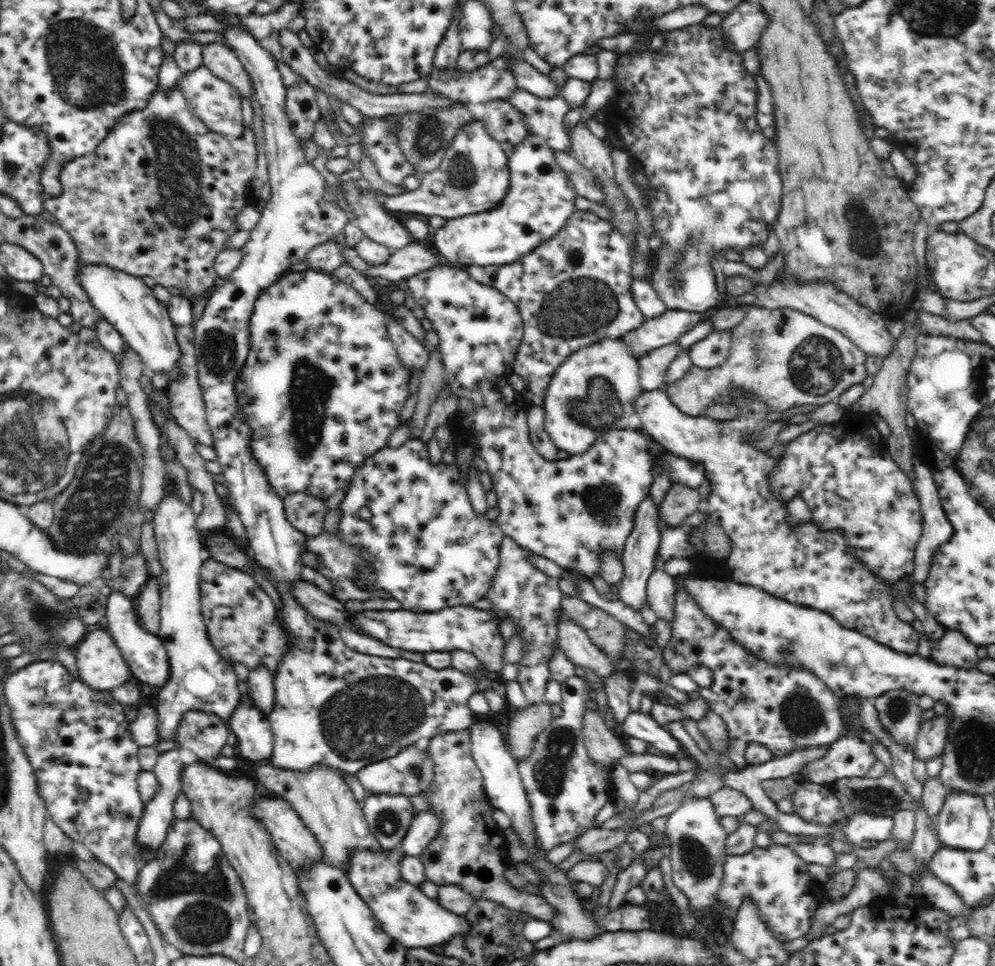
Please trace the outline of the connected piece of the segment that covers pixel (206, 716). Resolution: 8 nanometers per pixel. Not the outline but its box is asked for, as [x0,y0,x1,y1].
[176,709,232,760]

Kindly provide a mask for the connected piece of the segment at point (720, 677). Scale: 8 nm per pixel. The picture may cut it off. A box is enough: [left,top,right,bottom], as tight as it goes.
[662,525,844,770]

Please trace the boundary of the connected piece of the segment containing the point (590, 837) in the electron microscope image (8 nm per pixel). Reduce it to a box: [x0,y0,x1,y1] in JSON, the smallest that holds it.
[574,828,628,855]

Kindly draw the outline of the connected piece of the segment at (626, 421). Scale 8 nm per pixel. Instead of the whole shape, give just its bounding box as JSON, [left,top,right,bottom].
[541,337,643,456]

